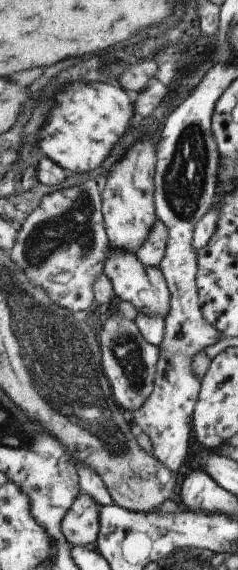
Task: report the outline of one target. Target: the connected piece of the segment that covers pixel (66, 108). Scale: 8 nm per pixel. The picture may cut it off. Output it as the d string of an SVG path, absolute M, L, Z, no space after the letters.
M72 83L54 99L54 107L38 133L41 138L39 151L70 174L97 169L116 143L132 128L133 101L130 93L108 83Z

